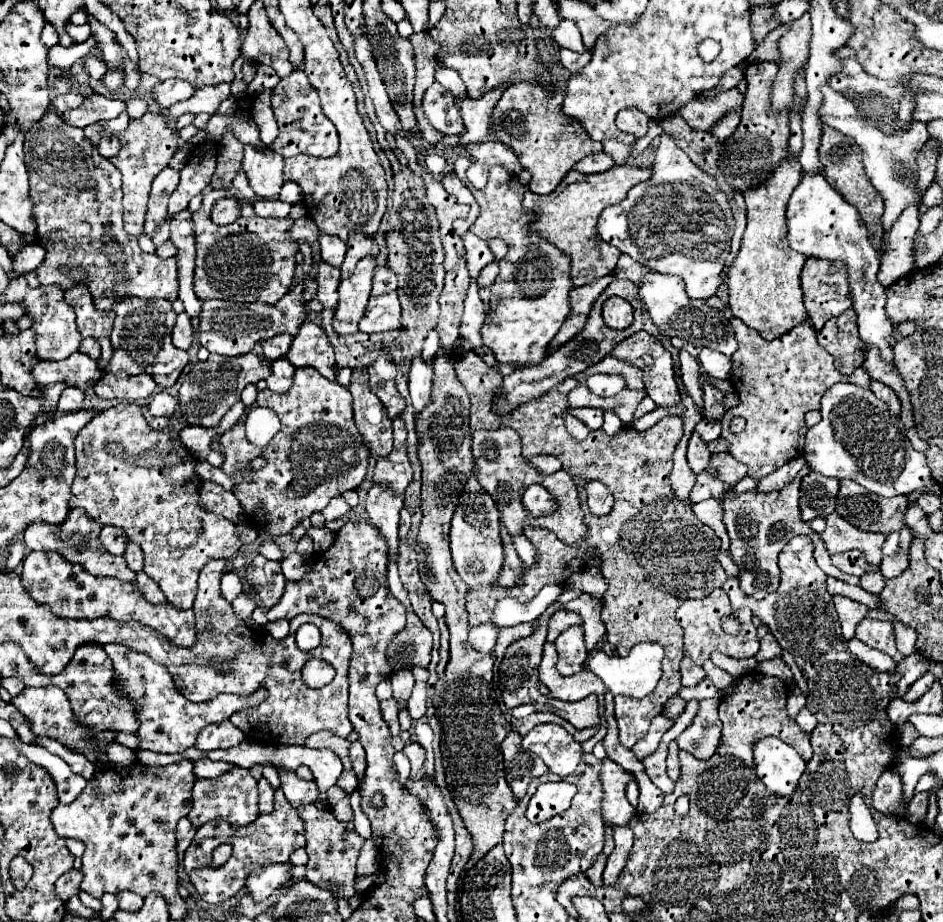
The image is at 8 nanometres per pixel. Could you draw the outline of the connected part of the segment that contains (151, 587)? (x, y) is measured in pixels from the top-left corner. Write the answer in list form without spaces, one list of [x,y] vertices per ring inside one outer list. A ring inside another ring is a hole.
[[[139,571],[137,573],[137,581],[135,581],[143,593],[143,597],[147,597],[147,601],[151,603],[163,603],[165,597],[159,589],[159,585],[155,585],[155,581],[151,581],[151,577],[145,573],[145,571]]]

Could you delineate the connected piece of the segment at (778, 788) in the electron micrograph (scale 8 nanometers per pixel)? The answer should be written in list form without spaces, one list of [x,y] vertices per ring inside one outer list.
[[[765,737],[753,745],[753,761],[757,777],[771,793],[791,795],[805,771],[799,753],[777,737]]]

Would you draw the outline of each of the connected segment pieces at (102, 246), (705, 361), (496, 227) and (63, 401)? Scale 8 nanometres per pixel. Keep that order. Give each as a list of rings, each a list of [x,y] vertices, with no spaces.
[[[49,113],[25,133],[25,165],[31,181],[31,199],[35,203],[33,211],[37,219],[37,243],[41,243],[47,251],[45,261],[37,267],[37,279],[41,281],[41,285],[55,283],[63,285],[63,289],[71,289],[75,283],[63,277],[63,267],[83,267],[89,275],[89,281],[85,283],[93,297],[99,297],[107,289],[115,289],[117,299],[131,295],[141,299],[163,297],[171,303],[177,299],[179,275],[175,257],[161,259],[155,253],[145,253],[139,247],[137,237],[125,233],[119,171],[115,169],[115,165],[111,165],[109,159],[99,155],[97,147],[83,135],[83,129],[69,127],[61,121],[59,115]]]
[[[701,349],[701,353],[699,353],[699,365],[701,365],[701,369],[707,373],[707,375],[711,375],[711,377],[715,377],[715,379],[727,379],[729,375],[731,375],[731,359],[729,357],[725,357],[725,355],[721,355],[721,353],[717,353],[717,351],[711,351],[711,349]]]
[[[459,157],[455,161],[455,173],[457,177],[469,187],[469,191],[473,193],[473,197],[477,199],[479,207],[481,207],[481,215],[475,221],[475,225],[471,227],[471,233],[475,233],[481,239],[503,239],[509,245],[509,253],[499,261],[499,277],[495,281],[495,285],[491,285],[491,311],[481,327],[481,337],[483,337],[483,345],[487,345],[495,359],[499,363],[533,363],[537,365],[539,361],[545,359],[545,349],[549,345],[549,341],[557,335],[557,331],[561,329],[563,321],[569,317],[571,313],[571,303],[569,303],[569,293],[575,287],[571,283],[571,259],[569,255],[565,255],[561,249],[555,249],[553,243],[549,243],[545,237],[539,237],[539,233],[531,233],[531,223],[535,221],[535,215],[525,211],[521,201],[525,191],[529,191],[529,185],[521,185],[519,177],[507,173],[501,165],[493,165],[489,167],[489,181],[485,185],[485,189],[477,191],[471,187],[471,183],[467,181],[467,167],[471,165],[469,157]]]
[[[67,387],[63,393],[61,393],[61,399],[59,399],[59,411],[61,413],[71,413],[71,411],[79,411],[81,409],[81,403],[85,399],[85,393],[81,389],[75,389],[75,387]]]

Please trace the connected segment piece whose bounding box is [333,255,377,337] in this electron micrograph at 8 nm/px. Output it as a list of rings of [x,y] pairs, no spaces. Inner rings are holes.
[[[367,255],[357,263],[355,273],[349,279],[343,279],[339,285],[339,305],[333,317],[333,327],[341,337],[357,331],[359,319],[363,317],[371,295],[371,279],[375,275],[375,267],[375,257]]]

